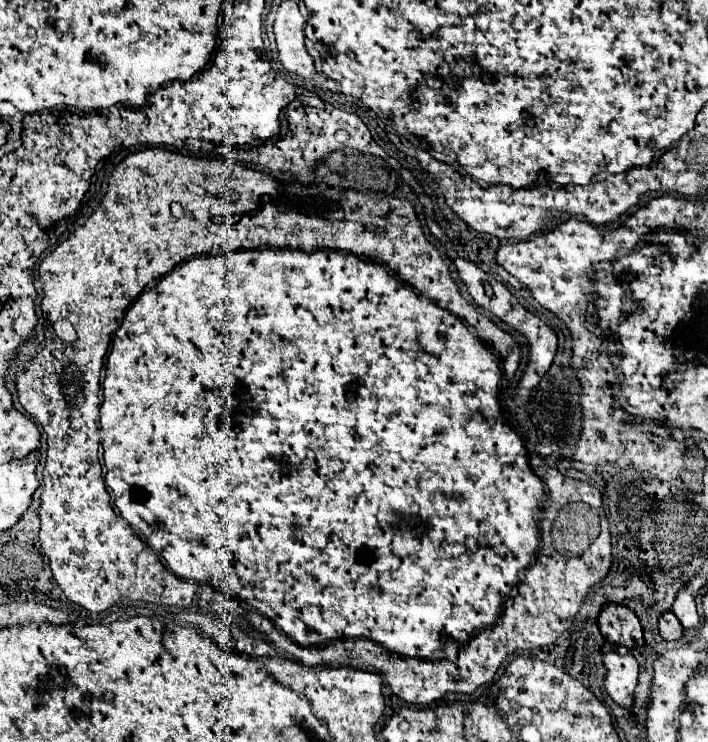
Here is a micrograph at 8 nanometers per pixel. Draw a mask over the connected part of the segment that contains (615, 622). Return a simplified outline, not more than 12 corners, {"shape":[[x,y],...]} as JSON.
{"shape":[[617,603],[599,611],[601,635],[617,645],[643,645],[637,615]]}

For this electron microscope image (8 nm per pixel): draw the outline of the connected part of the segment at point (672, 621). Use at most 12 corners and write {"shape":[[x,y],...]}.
{"shape":[[671,611],[659,617],[659,633],[667,641],[683,637],[683,627]]}

